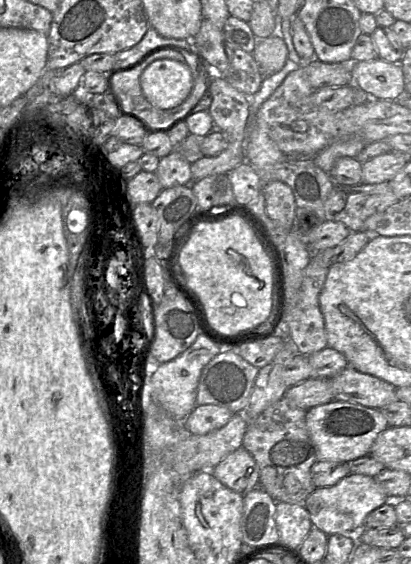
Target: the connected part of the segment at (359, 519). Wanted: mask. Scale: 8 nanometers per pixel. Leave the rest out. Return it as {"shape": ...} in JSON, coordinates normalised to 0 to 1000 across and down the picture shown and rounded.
{"shape":[[[849,840],[810,862],[766,865],[737,895],[754,911],[762,934],[796,949],[852,949],[886,936],[886,922],[900,908],[951,888],[959,887],[939,878],[910,846]]]}

